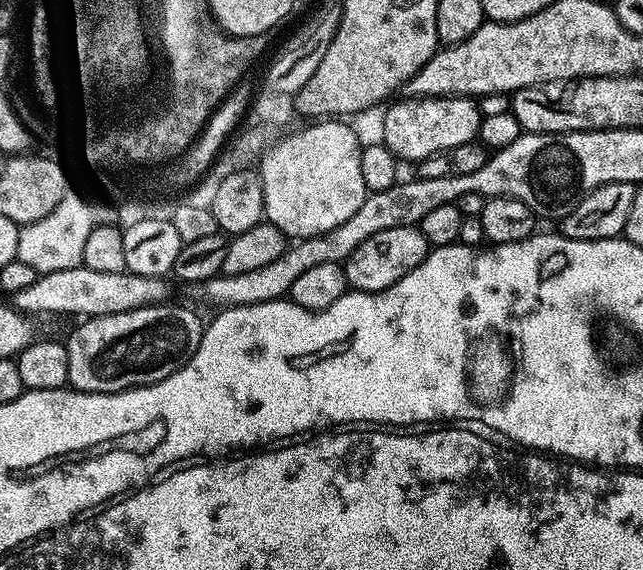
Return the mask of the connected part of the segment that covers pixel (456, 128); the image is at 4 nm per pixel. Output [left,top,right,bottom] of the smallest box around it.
[382,96,482,162]

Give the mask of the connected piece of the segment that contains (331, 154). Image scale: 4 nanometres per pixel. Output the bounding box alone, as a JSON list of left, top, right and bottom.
[258,118,369,238]

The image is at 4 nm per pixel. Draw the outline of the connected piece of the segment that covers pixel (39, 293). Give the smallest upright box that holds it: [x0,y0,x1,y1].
[10,266,161,316]

